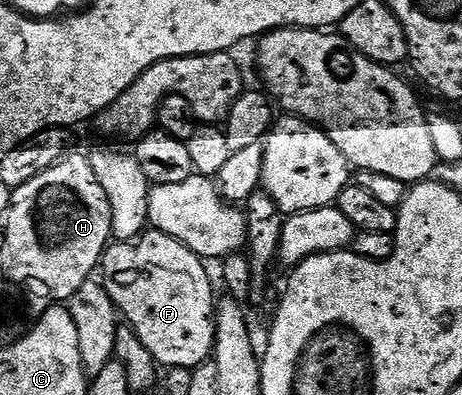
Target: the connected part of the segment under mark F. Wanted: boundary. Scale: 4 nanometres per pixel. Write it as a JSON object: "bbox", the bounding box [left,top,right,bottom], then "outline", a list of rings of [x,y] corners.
{"bbox":[102,231,216,370],"outline":[[[146,231],[132,241],[111,244],[102,255],[102,284],[106,286],[125,324],[134,329],[159,366],[195,370],[205,361],[211,360],[214,352],[216,296],[210,286],[210,277],[202,265],[205,265],[203,258],[198,257],[187,245],[157,231]]]}

